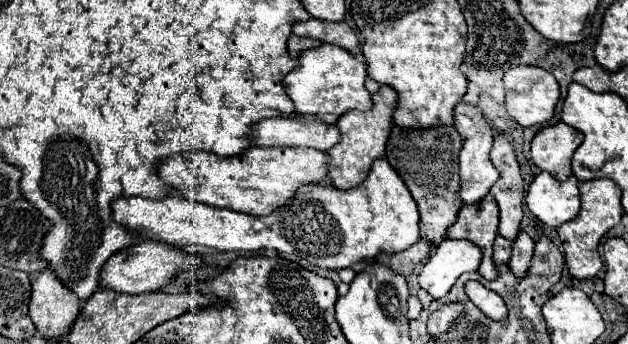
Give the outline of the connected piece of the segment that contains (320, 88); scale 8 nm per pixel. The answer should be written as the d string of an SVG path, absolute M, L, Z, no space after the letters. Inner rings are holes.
M320 45L298 57L298 67L284 77L284 87L296 105L296 115L316 115L318 119L334 125L346 111L368 111L372 107L370 93L364 87L366 77L368 73L364 61L336 45Z

